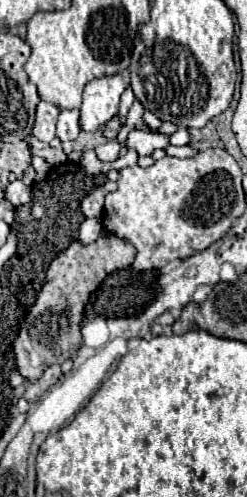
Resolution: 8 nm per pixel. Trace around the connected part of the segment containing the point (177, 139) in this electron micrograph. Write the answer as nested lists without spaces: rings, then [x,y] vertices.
[[[179,128],[175,134],[169,136],[169,144],[171,146],[185,146],[191,142],[191,134],[187,128]]]

